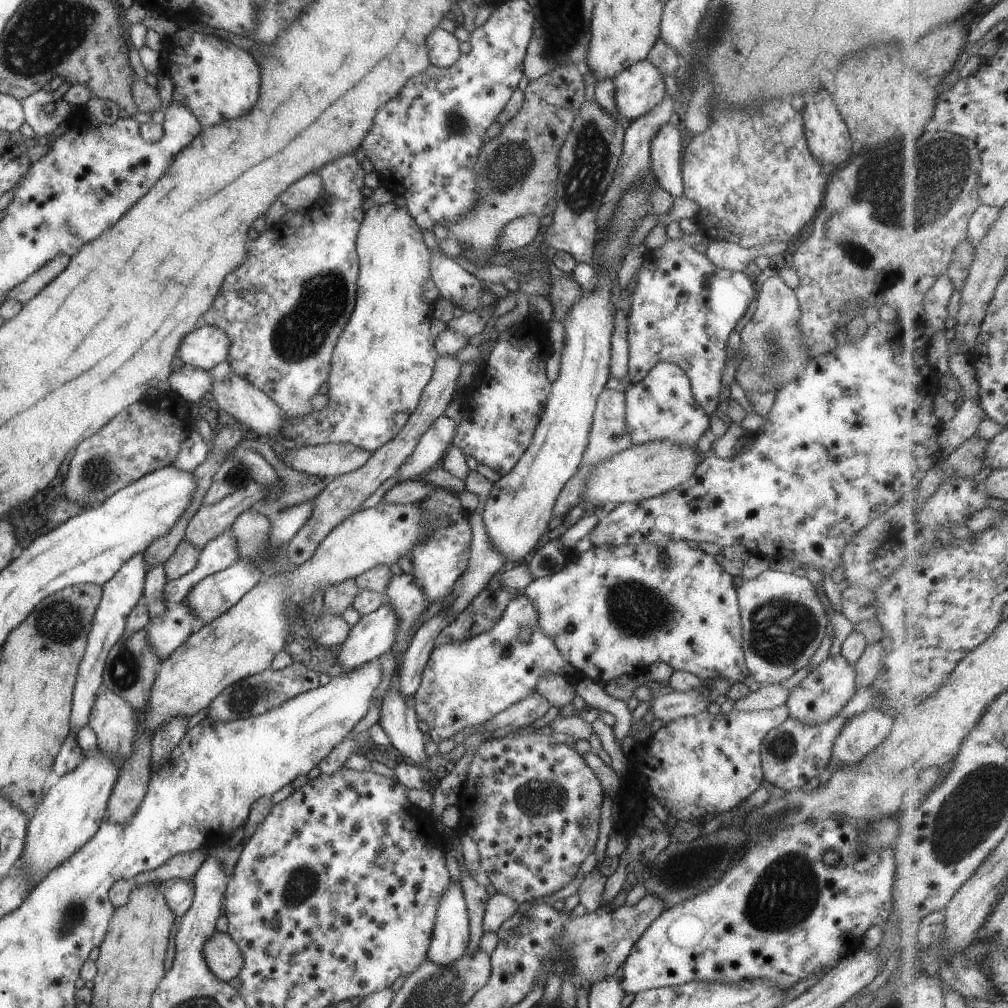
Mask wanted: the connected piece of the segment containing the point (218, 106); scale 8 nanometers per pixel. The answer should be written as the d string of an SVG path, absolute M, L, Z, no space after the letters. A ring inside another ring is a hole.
M178 28L163 37L159 52L163 72L171 77L172 100L187 107L200 126L210 127L235 116L243 116L259 94L260 70L246 50L215 35Z

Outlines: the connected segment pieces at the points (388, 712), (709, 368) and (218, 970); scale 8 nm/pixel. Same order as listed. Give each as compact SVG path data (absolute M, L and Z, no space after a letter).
M397 670L391 675L389 688L382 696L382 701L379 710L379 717L377 723L382 728L383 732L389 738L389 745L393 746L395 750L398 750L403 757L409 757L413 760L414 765L419 767L426 776L428 782L428 792L432 792L433 788L437 786L437 780L431 771L422 768L421 763L426 759L424 751L424 739L421 730L417 727L418 718L416 716L415 709L407 706L405 703L405 697L398 691L398 674Z
M666 239L663 246L643 254L641 265L629 283L634 284L626 316L629 355L626 375L631 384L639 382L654 364L661 361L671 363L687 375L692 398L709 416L717 408L722 397L721 370L727 359L727 336L756 296L756 287L751 278L742 271L717 269L705 254L697 253L682 241Z
M215 931L203 943L202 955L207 968L223 982L231 982L243 964L237 945L227 932Z

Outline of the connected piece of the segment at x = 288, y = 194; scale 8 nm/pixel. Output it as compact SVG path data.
M307 174L299 182L291 184L279 200L283 202L283 208L286 210L303 212L309 209L311 205L320 201L322 194L322 180L318 174Z

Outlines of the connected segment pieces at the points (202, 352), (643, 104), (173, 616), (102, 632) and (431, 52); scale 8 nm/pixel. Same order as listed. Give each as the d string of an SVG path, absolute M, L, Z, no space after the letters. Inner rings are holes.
M201 324L181 339L176 356L184 365L211 370L218 362L226 360L231 342L222 328Z
M647 59L624 68L612 81L617 110L629 122L667 99L662 74Z
M183 602L177 603L176 605L168 606L167 610L159 617L148 621L148 624L145 626L146 641L154 648L155 655L157 655L160 660L163 660L195 630L196 626L197 622L194 618L194 614L191 614L187 605Z
M142 553L131 556L115 574L101 585L102 595L92 618L92 625L86 636L85 650L78 664L75 675L74 687L72 690L72 703L68 718L69 733L76 738L76 732L88 726L88 716L93 706L97 691L102 688L102 674L104 662L109 649L115 642L122 638L124 633L127 615L135 603L142 596L143 579L146 562L143 560Z
M435 28L425 39L428 59L431 65L439 68L451 66L459 58L460 42L453 33Z

